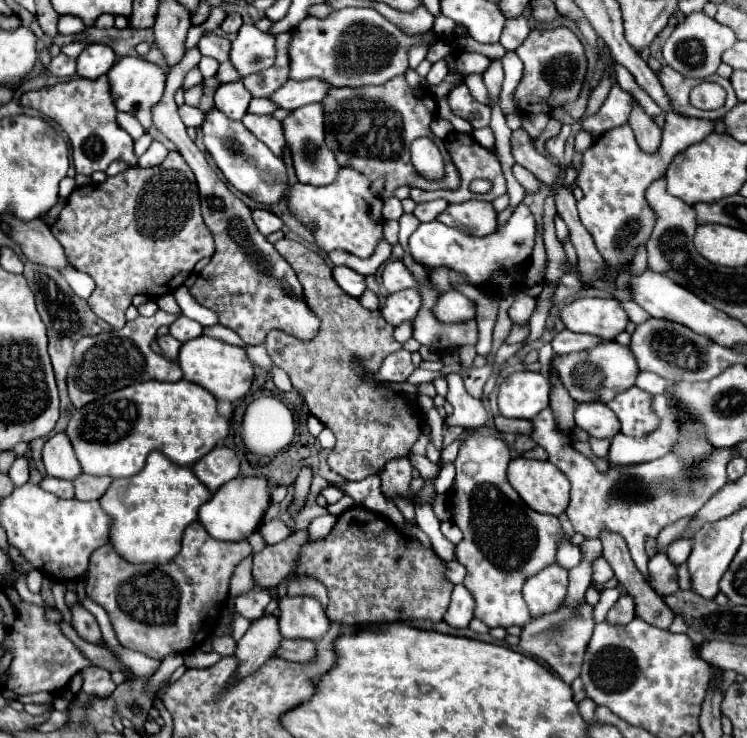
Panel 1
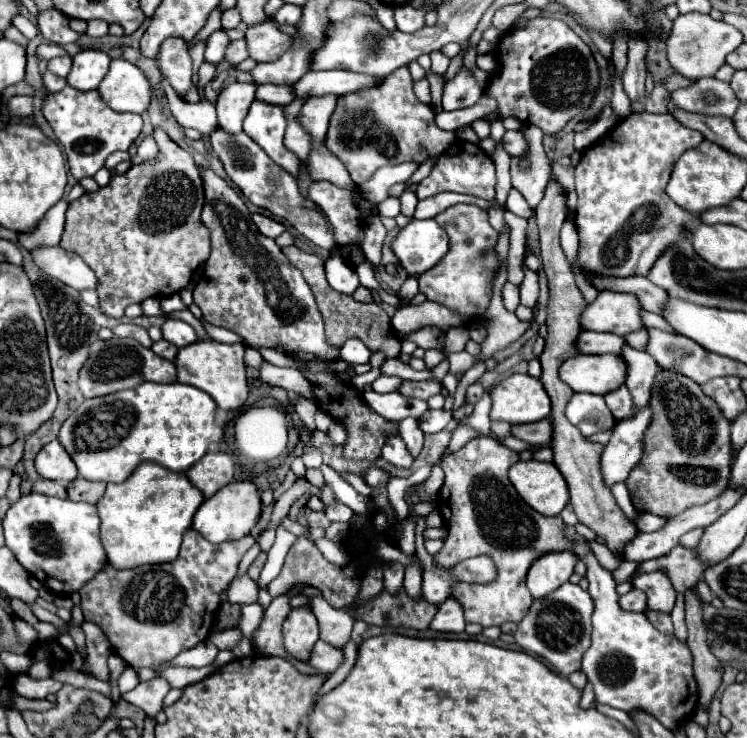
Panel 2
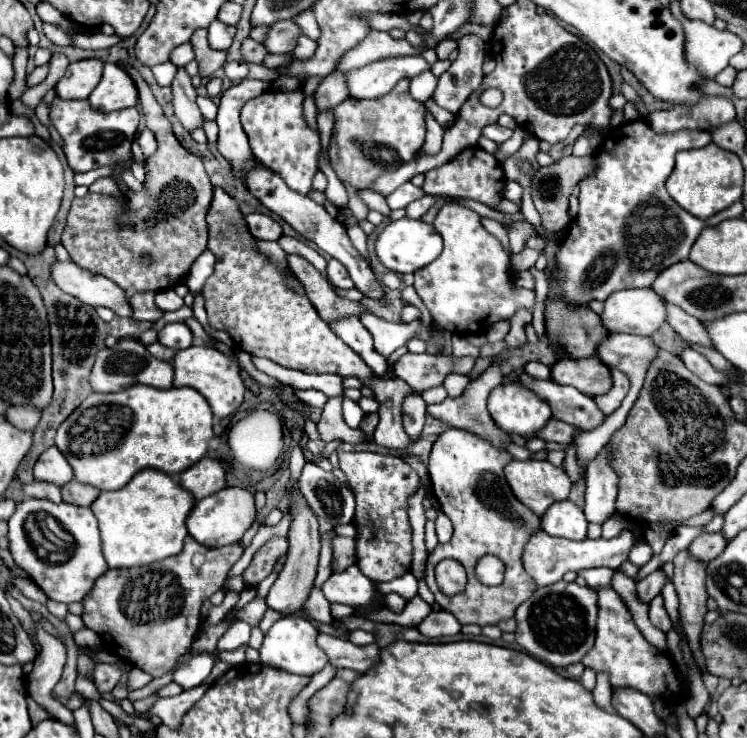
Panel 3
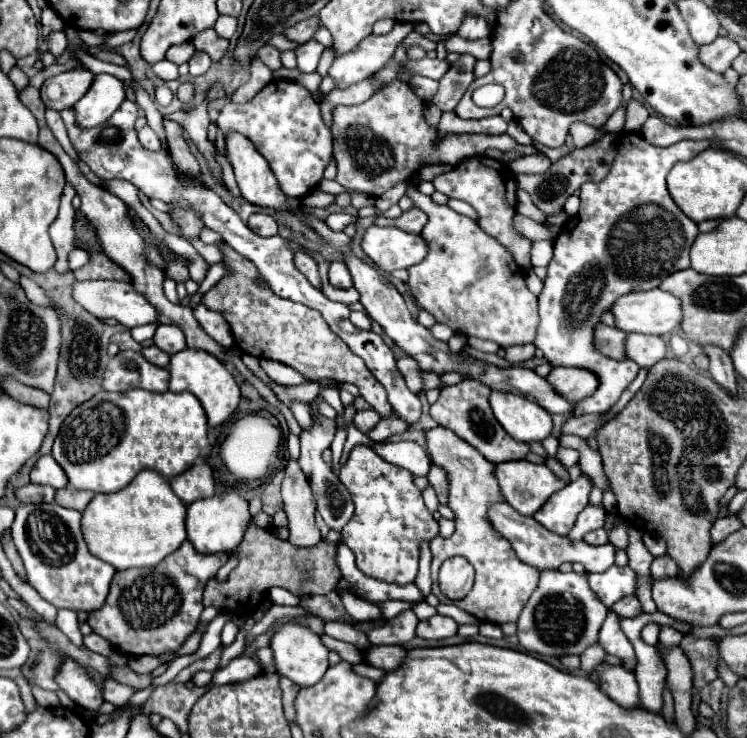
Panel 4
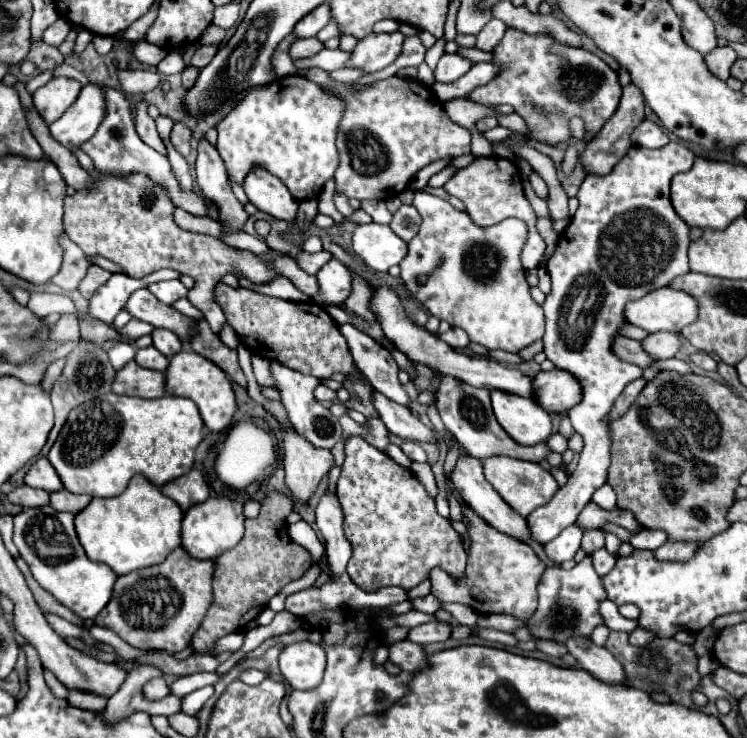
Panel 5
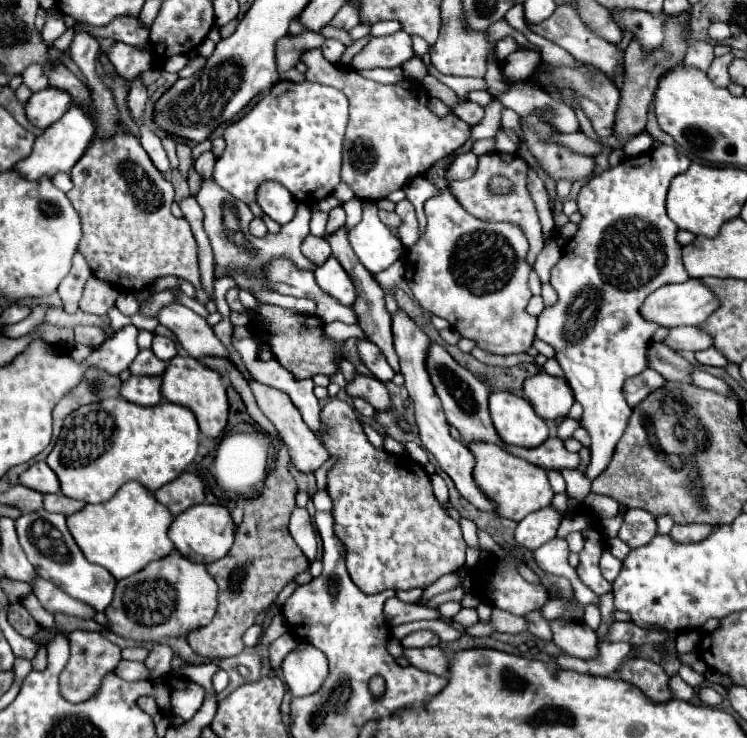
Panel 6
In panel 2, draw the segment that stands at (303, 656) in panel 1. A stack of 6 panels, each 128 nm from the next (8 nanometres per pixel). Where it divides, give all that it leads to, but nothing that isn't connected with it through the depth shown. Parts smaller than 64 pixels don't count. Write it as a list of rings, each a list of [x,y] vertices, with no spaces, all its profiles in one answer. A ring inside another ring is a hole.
[[[318,640],[314,644],[314,650],[312,650],[312,658],[310,658],[310,664],[314,664],[318,670],[322,672],[336,672],[340,668],[340,664],[344,662],[344,650],[342,648],[336,648],[324,640]]]

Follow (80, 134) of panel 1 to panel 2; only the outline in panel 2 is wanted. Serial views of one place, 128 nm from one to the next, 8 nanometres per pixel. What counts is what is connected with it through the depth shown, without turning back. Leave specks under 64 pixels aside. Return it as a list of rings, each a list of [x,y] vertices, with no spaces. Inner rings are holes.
[[[66,86],[62,92],[50,94],[42,108],[44,118],[54,128],[54,134],[58,142],[64,148],[64,154],[70,164],[70,172],[76,180],[82,180],[86,176],[94,176],[102,166],[106,156],[116,150],[128,150],[130,148],[130,124],[142,124],[142,118],[138,114],[118,114],[110,110],[98,96],[96,90],[90,92],[78,92],[70,86]]]

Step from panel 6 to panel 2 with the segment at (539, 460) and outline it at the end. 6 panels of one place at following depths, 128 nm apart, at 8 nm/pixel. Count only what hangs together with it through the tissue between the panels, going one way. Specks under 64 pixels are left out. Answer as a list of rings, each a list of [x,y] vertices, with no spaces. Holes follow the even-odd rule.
[[[366,390],[362,398],[374,412],[378,412],[386,420],[394,420],[394,422],[400,422],[406,416],[420,418],[424,412],[428,412],[428,404],[424,400],[404,398],[398,392],[376,394],[374,390]]]

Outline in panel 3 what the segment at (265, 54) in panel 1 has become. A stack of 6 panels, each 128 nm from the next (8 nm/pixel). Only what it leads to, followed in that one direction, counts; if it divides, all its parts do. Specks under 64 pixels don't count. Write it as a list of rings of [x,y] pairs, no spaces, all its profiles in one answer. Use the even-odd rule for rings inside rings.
[[[280,20],[276,24],[272,24],[264,46],[268,48],[268,52],[272,54],[284,54],[284,52],[292,52],[298,38],[302,36],[302,30],[296,22],[292,20]]]

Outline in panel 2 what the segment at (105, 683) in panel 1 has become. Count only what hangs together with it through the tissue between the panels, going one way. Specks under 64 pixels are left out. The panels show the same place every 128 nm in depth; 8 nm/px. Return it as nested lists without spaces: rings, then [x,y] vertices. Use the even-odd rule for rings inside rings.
[[[84,622],[82,630],[86,634],[86,648],[88,648],[88,664],[84,668],[88,668],[98,680],[108,682],[110,672],[108,672],[106,660],[112,654],[112,646],[110,646],[108,638],[104,636],[104,632],[100,628],[96,628],[96,624]]]

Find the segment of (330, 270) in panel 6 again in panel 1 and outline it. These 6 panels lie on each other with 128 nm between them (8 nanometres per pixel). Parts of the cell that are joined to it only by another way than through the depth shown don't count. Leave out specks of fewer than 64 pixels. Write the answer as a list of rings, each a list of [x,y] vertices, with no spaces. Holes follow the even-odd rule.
[[[334,266],[332,268],[332,276],[334,276],[336,284],[340,284],[340,288],[344,292],[348,292],[350,296],[354,296],[354,298],[358,298],[366,290],[364,276],[358,274],[356,270],[348,268],[348,266]]]

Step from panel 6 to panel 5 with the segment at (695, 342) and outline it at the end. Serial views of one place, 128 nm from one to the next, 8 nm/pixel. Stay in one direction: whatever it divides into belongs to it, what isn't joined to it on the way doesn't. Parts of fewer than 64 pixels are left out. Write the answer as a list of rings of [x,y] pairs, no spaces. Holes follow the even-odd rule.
[[[656,332],[652,336],[648,336],[642,346],[644,350],[656,358],[656,360],[664,360],[664,358],[674,358],[678,348],[680,348],[682,340],[680,340],[680,334],[676,332]]]

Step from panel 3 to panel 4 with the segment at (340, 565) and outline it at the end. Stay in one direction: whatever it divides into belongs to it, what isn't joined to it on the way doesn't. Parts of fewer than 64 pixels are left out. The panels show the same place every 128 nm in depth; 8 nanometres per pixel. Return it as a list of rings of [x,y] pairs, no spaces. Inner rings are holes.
[[[250,522],[244,540],[236,546],[234,554],[238,556],[238,566],[228,574],[226,580],[220,582],[212,578],[206,584],[204,606],[214,606],[220,612],[234,612],[240,618],[250,618],[272,586],[282,586],[298,596],[328,594],[336,588],[340,578],[340,570],[334,562],[336,544],[320,542],[312,548],[296,548],[294,544],[276,538],[270,528],[260,528],[254,522]]]

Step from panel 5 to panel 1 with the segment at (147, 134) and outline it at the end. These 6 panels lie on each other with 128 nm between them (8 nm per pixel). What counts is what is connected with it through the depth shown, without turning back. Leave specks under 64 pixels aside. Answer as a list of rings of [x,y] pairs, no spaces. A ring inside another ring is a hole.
[[[152,142],[150,148],[138,158],[138,166],[140,166],[140,168],[152,168],[152,166],[158,166],[158,164],[164,162],[166,154],[168,154],[168,150],[166,150],[166,146],[164,146],[162,142]]]

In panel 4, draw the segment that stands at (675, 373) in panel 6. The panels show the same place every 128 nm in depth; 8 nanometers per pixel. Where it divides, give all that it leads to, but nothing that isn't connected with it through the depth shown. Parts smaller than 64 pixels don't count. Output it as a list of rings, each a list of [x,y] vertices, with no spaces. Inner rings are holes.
[[[600,324],[596,328],[596,348],[606,354],[608,358],[614,360],[626,360],[628,356],[624,356],[624,340],[628,338],[626,332],[620,332],[618,328],[610,328]]]

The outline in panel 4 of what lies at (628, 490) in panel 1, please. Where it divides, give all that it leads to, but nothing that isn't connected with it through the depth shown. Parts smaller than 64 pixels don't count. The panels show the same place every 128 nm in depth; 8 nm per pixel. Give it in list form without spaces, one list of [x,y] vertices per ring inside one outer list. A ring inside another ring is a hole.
[[[646,624],[646,626],[642,628],[642,640],[644,640],[646,644],[656,646],[656,642],[658,642],[658,630],[660,630],[658,624]]]

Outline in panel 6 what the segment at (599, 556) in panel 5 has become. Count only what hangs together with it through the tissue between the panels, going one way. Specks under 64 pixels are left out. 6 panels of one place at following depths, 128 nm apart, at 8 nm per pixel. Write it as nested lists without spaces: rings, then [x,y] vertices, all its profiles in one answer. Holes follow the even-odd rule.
[[[608,550],[604,552],[602,560],[600,560],[600,568],[602,568],[602,576],[608,580],[608,582],[614,582],[620,568],[622,568],[622,562],[618,558],[614,558]]]

